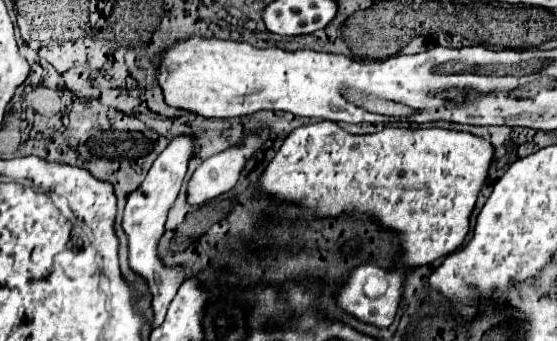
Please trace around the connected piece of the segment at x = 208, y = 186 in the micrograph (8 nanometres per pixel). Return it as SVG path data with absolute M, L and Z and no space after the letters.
M258 132L252 136L246 136L246 142L238 148L224 150L216 156L210 156L204 160L192 174L188 182L188 196L186 202L190 206L204 204L212 198L218 198L220 194L234 188L246 160L262 146L262 142L268 138L268 132Z

